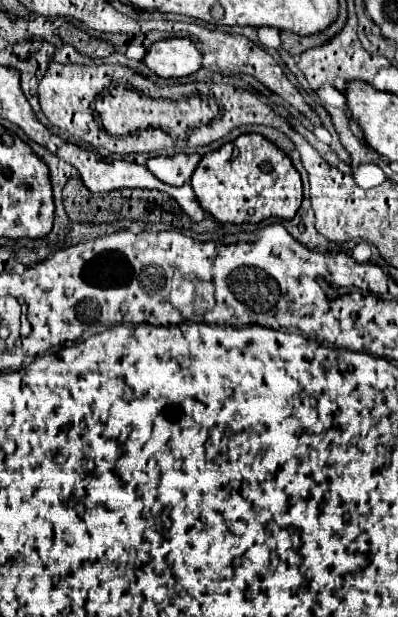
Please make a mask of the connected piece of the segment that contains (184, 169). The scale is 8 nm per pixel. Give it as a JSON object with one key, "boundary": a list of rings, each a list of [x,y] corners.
{"boundary":[[[174,155],[174,157],[154,157],[148,159],[146,167],[164,183],[180,187],[190,181],[200,155]]]}

